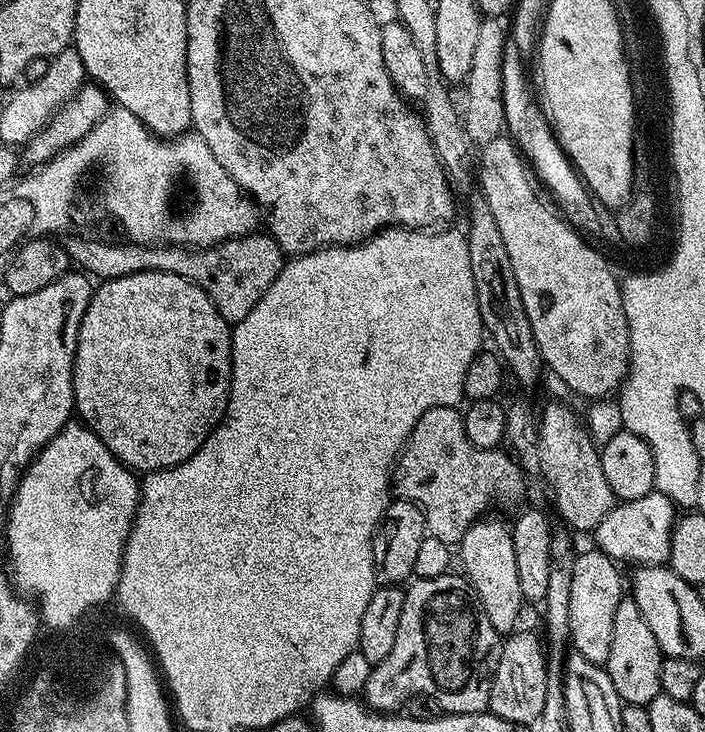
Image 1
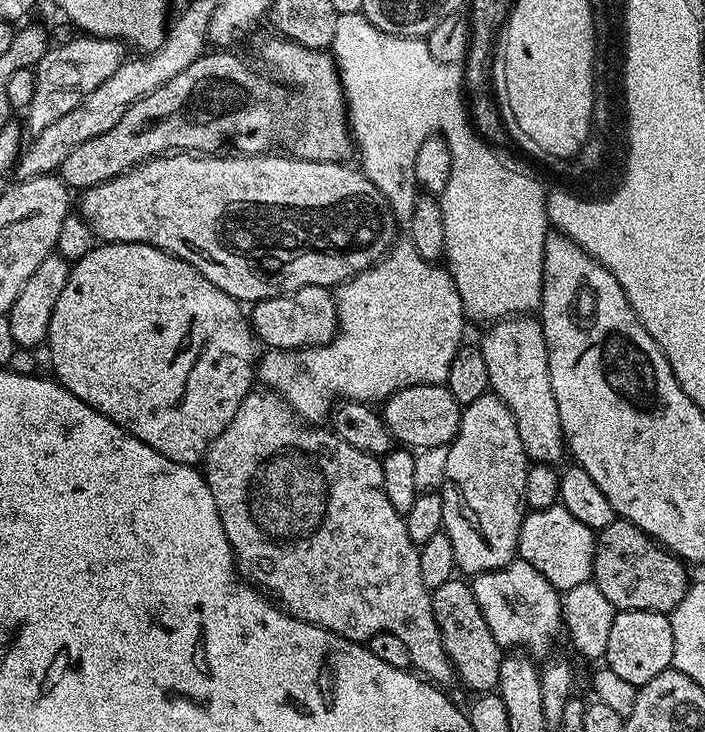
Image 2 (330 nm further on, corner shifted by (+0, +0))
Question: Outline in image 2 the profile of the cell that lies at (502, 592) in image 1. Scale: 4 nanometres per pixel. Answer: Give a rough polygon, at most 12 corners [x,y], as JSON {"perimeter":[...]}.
{"perimeter":[[489,390],[444,456],[443,531],[469,577],[517,559],[530,461]]}

